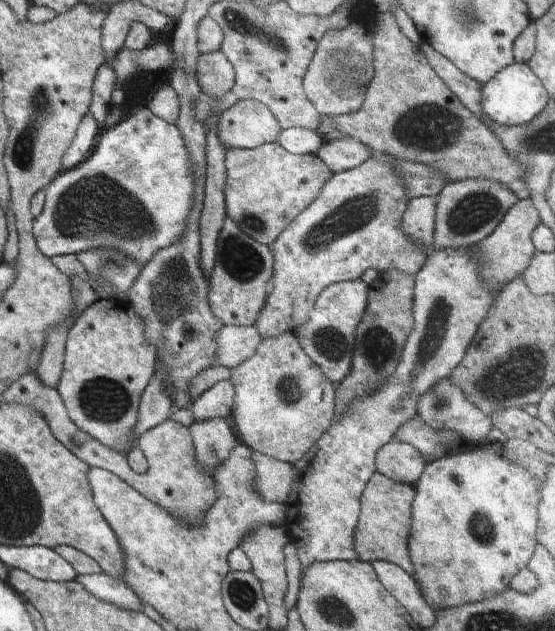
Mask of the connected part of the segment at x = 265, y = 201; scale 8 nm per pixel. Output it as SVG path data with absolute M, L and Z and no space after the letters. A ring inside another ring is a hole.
M277 142L253 149L227 149L225 167L227 216L244 234L264 246L270 246L334 176L317 153L292 154Z

